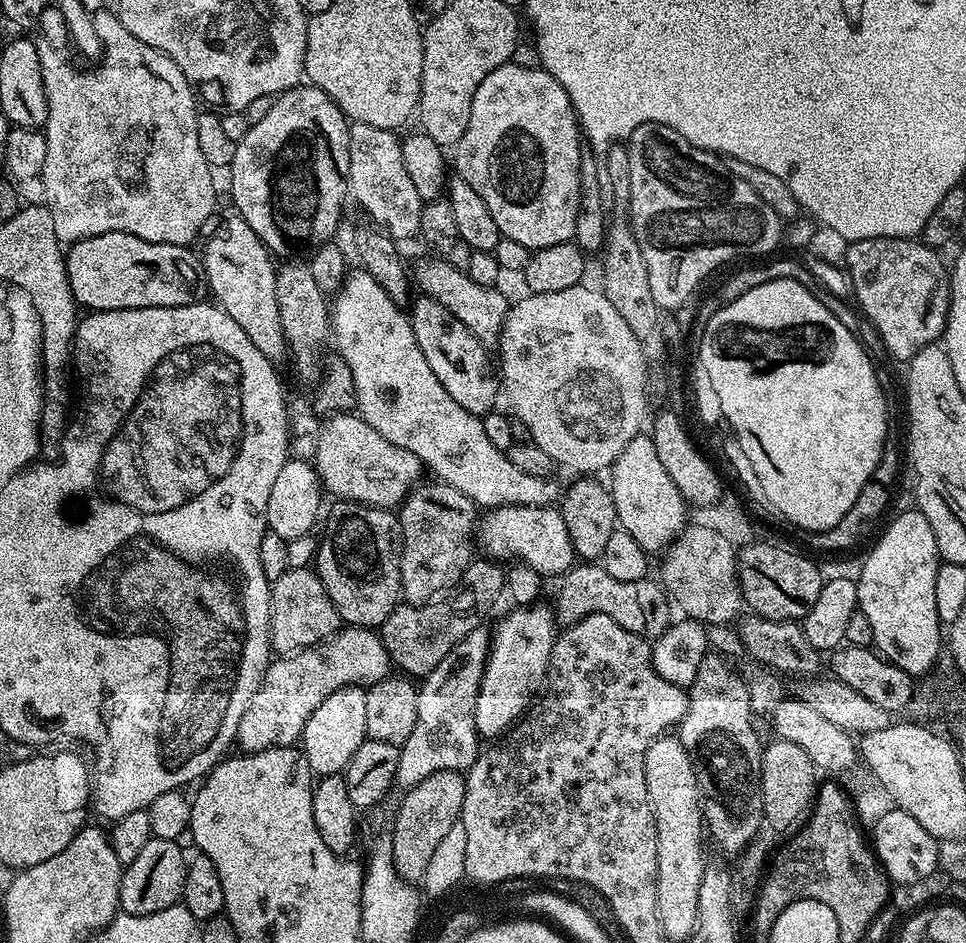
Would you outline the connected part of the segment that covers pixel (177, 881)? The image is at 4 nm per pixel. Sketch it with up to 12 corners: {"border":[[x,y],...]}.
{"border":[[150,839],[120,874],[119,911],[181,903],[188,856]]}

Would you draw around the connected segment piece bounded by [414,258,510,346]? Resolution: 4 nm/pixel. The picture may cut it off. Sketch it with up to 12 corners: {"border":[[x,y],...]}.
{"border":[[436,259],[415,277],[486,346],[510,307],[499,287]]}

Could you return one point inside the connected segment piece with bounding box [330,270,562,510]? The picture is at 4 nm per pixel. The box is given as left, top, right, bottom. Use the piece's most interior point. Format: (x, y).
(396, 393)

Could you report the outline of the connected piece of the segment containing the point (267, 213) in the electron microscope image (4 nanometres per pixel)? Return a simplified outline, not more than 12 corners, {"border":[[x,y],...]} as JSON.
{"border":[[304,82],[251,121],[235,211],[277,257],[335,237],[344,111]]}

